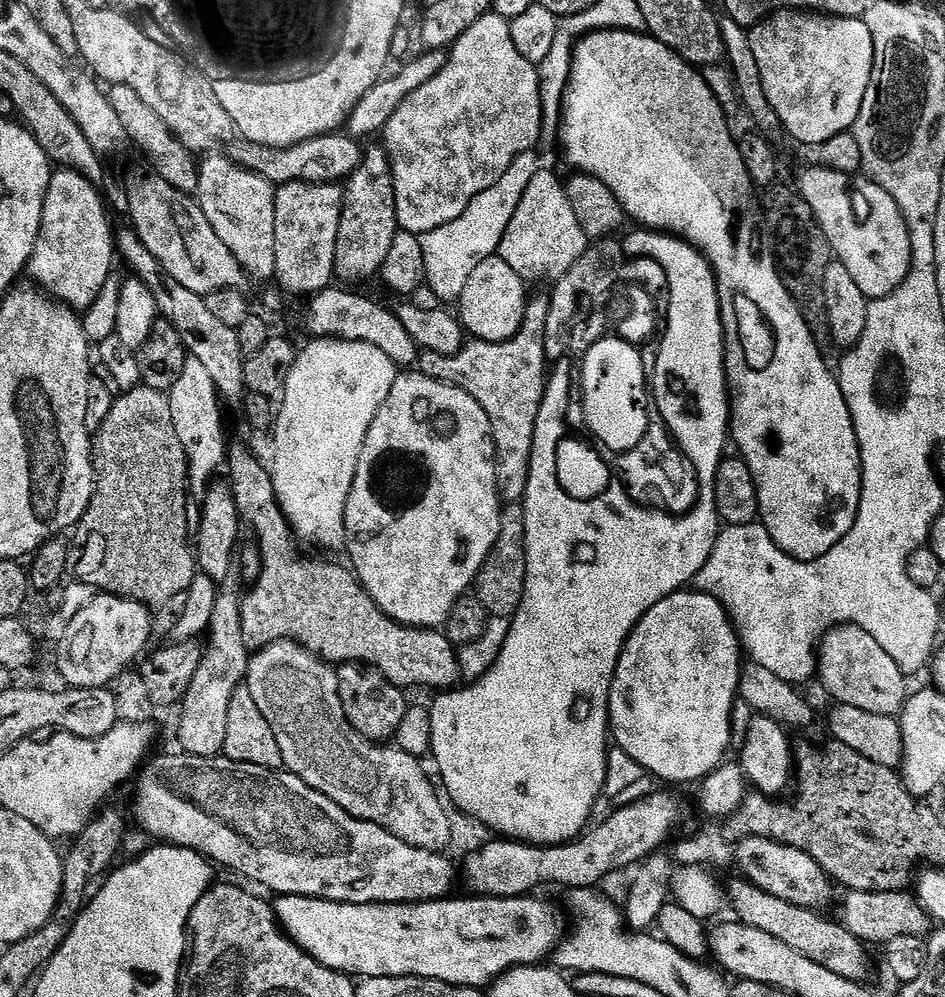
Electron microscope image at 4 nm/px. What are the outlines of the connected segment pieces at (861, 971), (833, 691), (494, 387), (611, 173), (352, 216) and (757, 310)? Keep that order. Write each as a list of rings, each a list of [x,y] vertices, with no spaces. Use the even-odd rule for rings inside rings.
[[[739,878],[732,885],[727,885],[726,896],[736,903],[736,912],[741,921],[754,928],[760,928],[778,938],[792,948],[793,953],[801,954],[829,968],[834,974],[848,980],[863,981],[868,972],[868,952],[865,941],[855,931],[849,930],[835,919],[827,920],[819,911],[803,908],[786,902],[769,892],[763,892],[747,879]]]
[[[837,624],[835,628],[823,633],[818,644],[818,680],[824,683],[824,688],[833,696],[833,701],[851,702],[854,706],[880,712],[884,716],[896,716],[910,695],[909,677],[901,670],[899,662],[878,643],[874,634],[857,624]]]
[[[551,295],[532,296],[524,308],[524,324],[508,340],[482,340],[473,339],[465,343],[459,351],[451,354],[436,354],[431,357],[431,375],[447,380],[451,383],[463,385],[467,388],[475,400],[480,403],[494,425],[494,435],[497,441],[502,442],[510,451],[516,452],[512,464],[508,468],[508,476],[501,475],[498,483],[501,487],[500,498],[504,502],[523,501],[524,491],[528,485],[528,458],[532,451],[532,443],[535,436],[535,423],[538,422],[539,408],[543,404],[543,396],[546,387],[546,373],[550,368],[548,352],[544,349],[545,332],[547,330],[547,315],[550,314]]]
[[[601,27],[579,38],[570,56],[572,72],[569,74],[567,92],[564,93],[562,114],[568,117],[568,140],[572,144],[580,144],[584,152],[592,152],[593,175],[604,181],[615,192],[617,198],[629,213],[632,212],[640,220],[661,220],[664,224],[685,224],[691,226],[696,220],[704,220],[708,212],[724,212],[724,208],[752,208],[752,200],[748,200],[748,184],[753,181],[740,145],[733,135],[729,117],[724,116],[724,108],[712,88],[699,76],[697,69],[676,49],[668,47],[662,41],[643,31],[624,31],[618,27]],[[576,52],[588,52],[584,60]]]
[[[387,147],[372,148],[363,153],[360,165],[347,177],[344,188],[344,209],[338,226],[336,243],[337,281],[356,286],[359,280],[368,280],[384,267],[390,246],[398,231],[396,223],[396,183],[392,177],[392,156]]]
[[[768,268],[766,272],[768,272],[768,278],[766,278],[764,282],[762,282],[762,278],[760,278],[760,286],[756,286],[756,288],[754,288],[754,286],[748,286],[750,290],[748,290],[747,294],[724,294],[720,297],[720,315],[724,317],[724,335],[726,337],[726,367],[728,369],[728,382],[731,392],[730,436],[734,441],[734,444],[736,440],[737,446],[740,447],[740,449],[738,449],[739,455],[750,466],[750,470],[756,479],[756,485],[758,486],[758,502],[760,503],[759,519],[762,521],[764,528],[770,534],[770,538],[774,538],[776,545],[783,549],[788,556],[793,556],[796,560],[817,560],[817,558],[820,556],[826,555],[827,552],[831,550],[831,548],[834,547],[834,545],[836,545],[836,543],[838,543],[838,541],[840,541],[841,538],[843,538],[843,536],[850,531],[850,529],[854,526],[854,522],[856,521],[856,515],[860,509],[860,495],[862,494],[862,486],[864,485],[864,469],[860,463],[860,443],[856,437],[856,427],[852,421],[852,415],[848,409],[848,403],[842,394],[842,390],[840,389],[840,381],[837,373],[833,371],[833,369],[832,372],[830,369],[828,369],[828,364],[826,361],[824,361],[824,356],[822,353],[820,353],[820,348],[818,345],[816,345],[815,338],[812,337],[812,328],[807,324],[806,321],[804,321],[804,316],[802,313],[800,313],[801,305],[798,303],[797,297],[792,294],[792,291],[789,288],[789,285],[785,282],[784,278],[776,278],[777,274],[774,274],[770,268]]]

